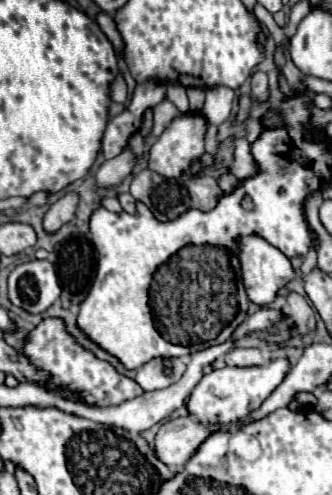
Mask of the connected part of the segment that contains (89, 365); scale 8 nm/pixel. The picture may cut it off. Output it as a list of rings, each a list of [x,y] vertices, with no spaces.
[[[44,318],[28,336],[22,348],[24,356],[38,368],[48,372],[48,388],[66,388],[74,394],[82,394],[82,400],[94,406],[122,404],[136,396],[142,396],[144,390],[124,374],[120,374],[110,362],[96,358],[90,350],[80,346],[76,338],[66,330],[62,318]]]

